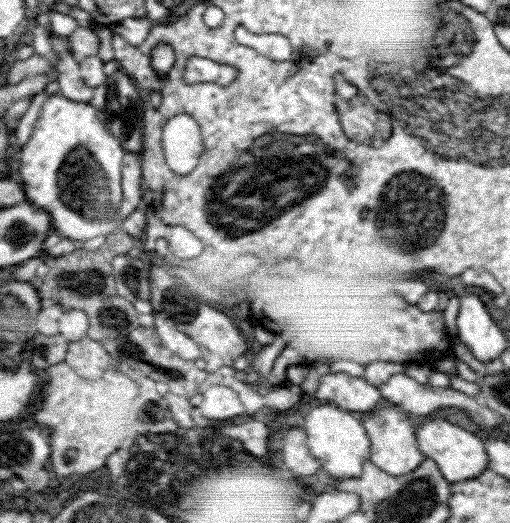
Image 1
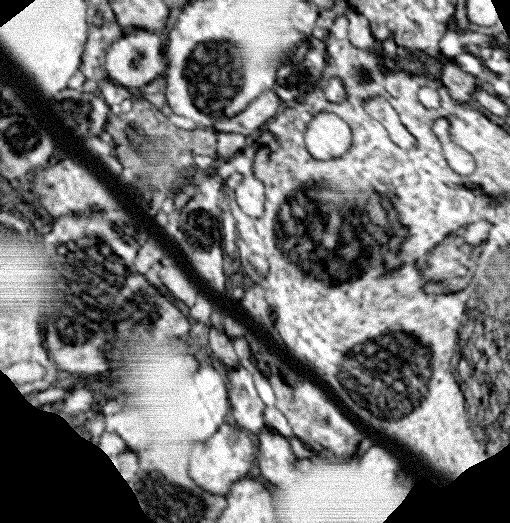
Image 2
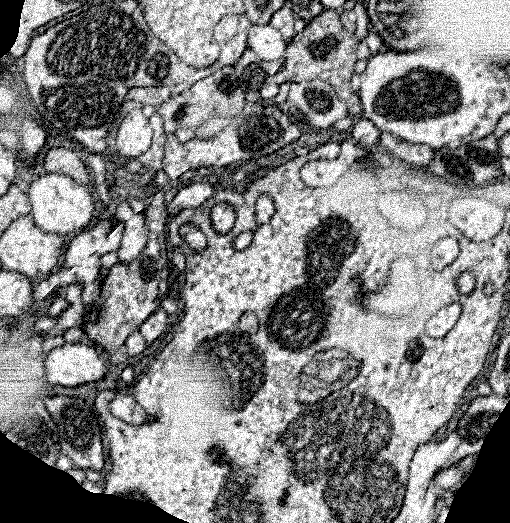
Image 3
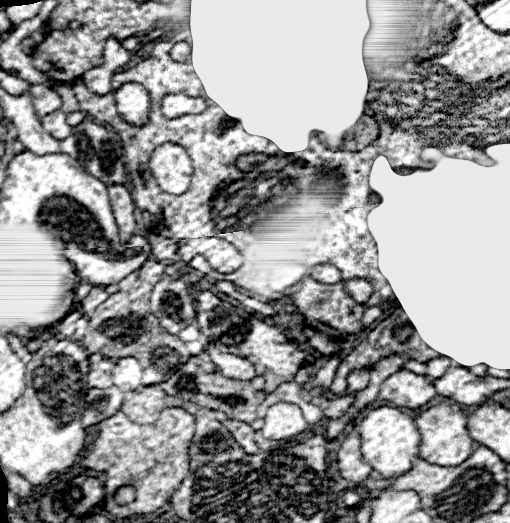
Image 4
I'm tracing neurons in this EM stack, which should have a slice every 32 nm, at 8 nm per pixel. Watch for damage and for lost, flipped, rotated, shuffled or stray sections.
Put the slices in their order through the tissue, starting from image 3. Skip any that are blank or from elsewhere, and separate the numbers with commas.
3, 4, 1, 2

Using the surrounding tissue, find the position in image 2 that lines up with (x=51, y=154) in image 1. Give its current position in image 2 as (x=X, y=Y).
(x=212, y=25)

